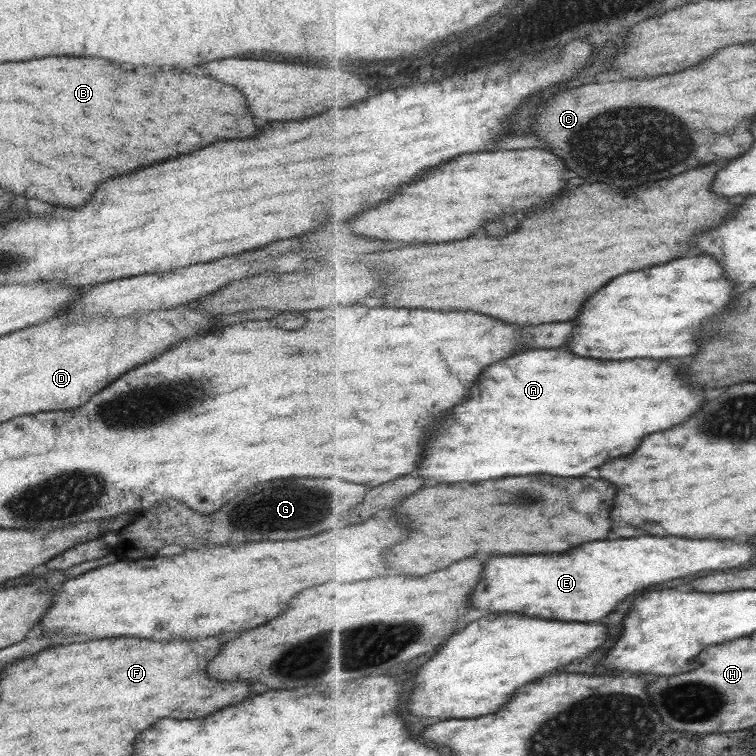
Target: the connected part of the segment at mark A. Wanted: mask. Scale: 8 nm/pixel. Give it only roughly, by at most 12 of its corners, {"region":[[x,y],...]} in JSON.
{"region":[[667,360],[487,368],[421,476],[585,476],[683,424]]}

